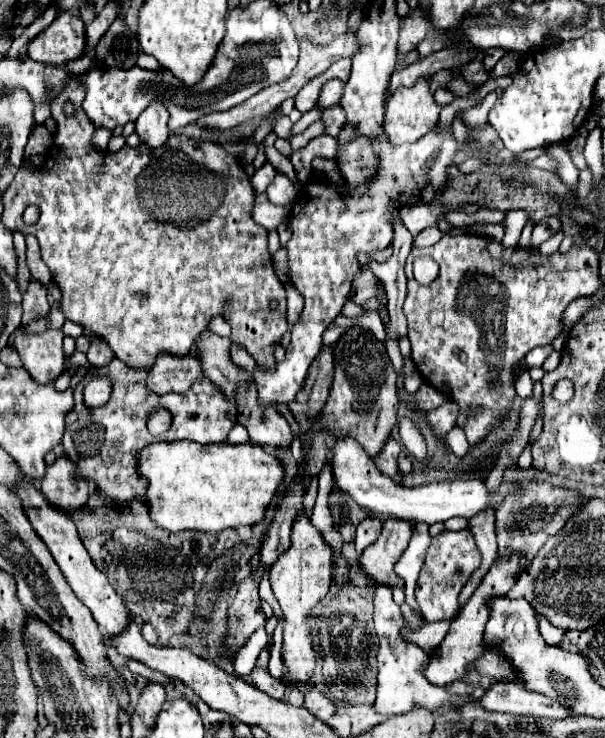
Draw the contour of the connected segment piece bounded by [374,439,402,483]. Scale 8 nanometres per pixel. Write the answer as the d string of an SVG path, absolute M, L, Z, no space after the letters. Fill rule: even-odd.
M388 439L388 443L382 447L380 455L376 455L376 459L374 459L376 467L378 467L384 475L388 475L390 479L394 479L396 483L402 481L402 477L400 477L400 473L398 473L398 467L396 467L396 457L400 455L400 451L402 451L400 443L394 441L394 439Z

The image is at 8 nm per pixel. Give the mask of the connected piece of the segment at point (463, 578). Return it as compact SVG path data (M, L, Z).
M470 529L462 531L444 531L442 535L434 537L424 561L424 567L418 577L416 585L416 601L422 609L426 621L450 621L458 613L458 595L470 575L480 567L482 555L476 547L474 535Z

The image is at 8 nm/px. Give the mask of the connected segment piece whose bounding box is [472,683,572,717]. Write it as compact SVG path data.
M494 683L480 699L472 699L474 705L484 711L498 713L534 713L546 717L566 717L572 715L570 709L560 707L558 701L548 699L540 693L526 691L520 683Z

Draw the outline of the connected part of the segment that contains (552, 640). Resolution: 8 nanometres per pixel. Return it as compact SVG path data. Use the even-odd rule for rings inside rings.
M538 615L538 627L540 627L540 633L542 633L542 637L544 637L546 643L558 647L558 645L564 641L564 629L552 627L552 625L550 625L544 617L540 617L540 615Z

